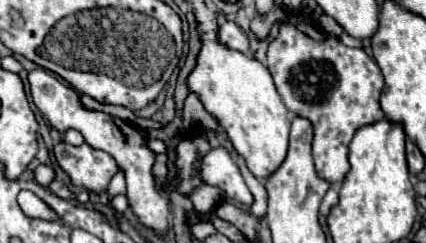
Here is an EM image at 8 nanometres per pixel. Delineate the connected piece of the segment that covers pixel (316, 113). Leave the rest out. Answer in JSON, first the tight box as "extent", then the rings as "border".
{"extent":[266,20,384,184],"border":[[[300,20],[280,24],[280,34],[268,48],[266,64],[286,108],[310,118],[314,124],[312,152],[318,176],[330,184],[342,182],[350,170],[348,144],[354,132],[384,120],[378,104],[384,78],[378,64],[364,50],[348,48],[338,38],[322,34],[318,26],[308,26]]]}

